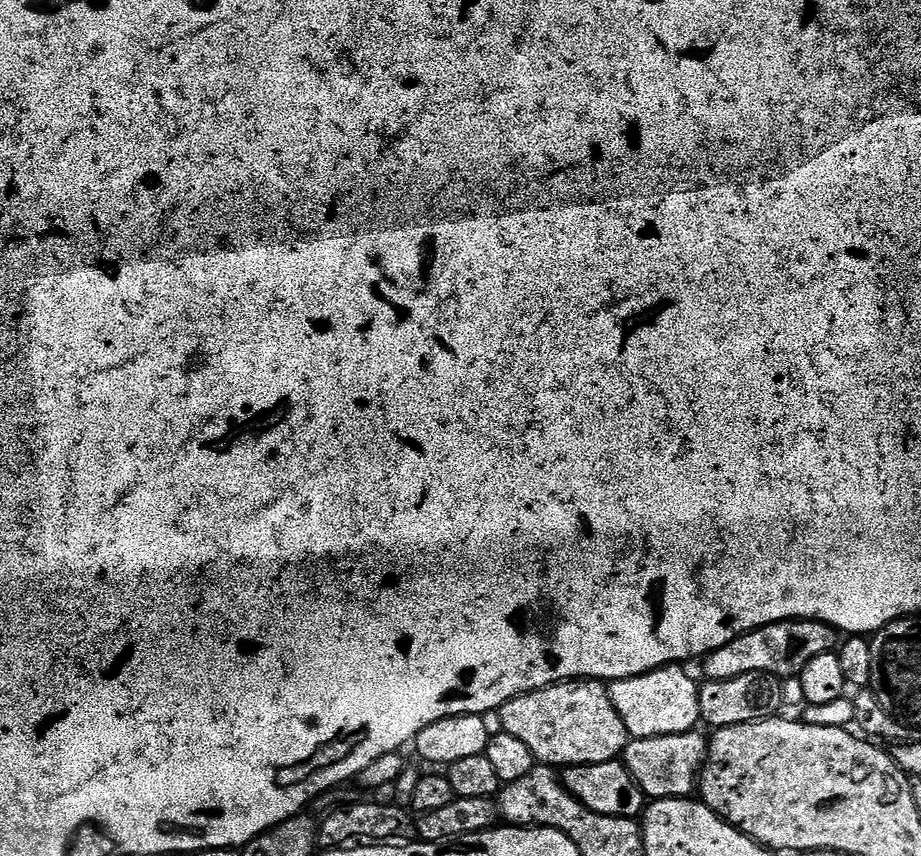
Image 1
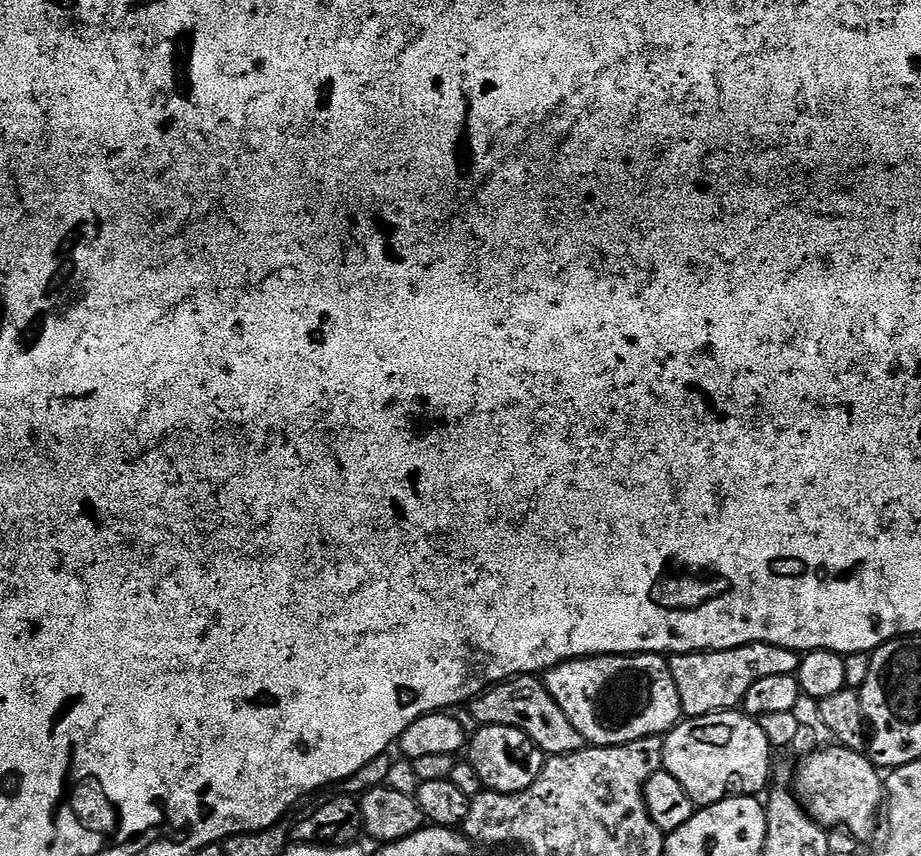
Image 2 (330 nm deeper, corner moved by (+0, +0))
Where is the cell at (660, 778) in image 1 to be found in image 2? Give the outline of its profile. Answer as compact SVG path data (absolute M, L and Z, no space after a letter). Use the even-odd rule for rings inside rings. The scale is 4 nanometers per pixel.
M725 710L681 719L663 741L663 771L682 782L682 790L697 806L717 804L727 796L759 797L769 787L773 746L766 742L759 719L743 711Z

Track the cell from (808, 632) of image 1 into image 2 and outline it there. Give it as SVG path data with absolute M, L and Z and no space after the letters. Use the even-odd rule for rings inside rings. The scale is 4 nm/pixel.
M747 644L717 652L682 652L668 660L678 686L680 710L685 717L705 716L711 712L736 710L746 698L746 690L758 678L775 678L777 674L795 676L801 653L773 644Z

